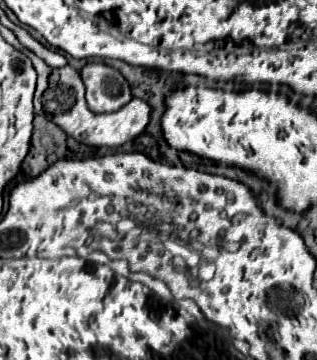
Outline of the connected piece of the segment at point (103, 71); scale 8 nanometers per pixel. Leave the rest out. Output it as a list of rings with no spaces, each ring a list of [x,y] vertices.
[[[85,64],[81,68],[87,106],[93,112],[113,112],[131,100],[131,88],[123,74],[107,64]]]

